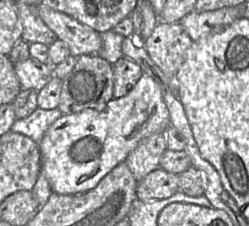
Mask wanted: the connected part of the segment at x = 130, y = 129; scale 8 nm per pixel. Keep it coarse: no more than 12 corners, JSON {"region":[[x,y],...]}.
{"region":[[145,73],[102,110],[62,115],[39,143],[51,190],[94,188],[170,125]]}

